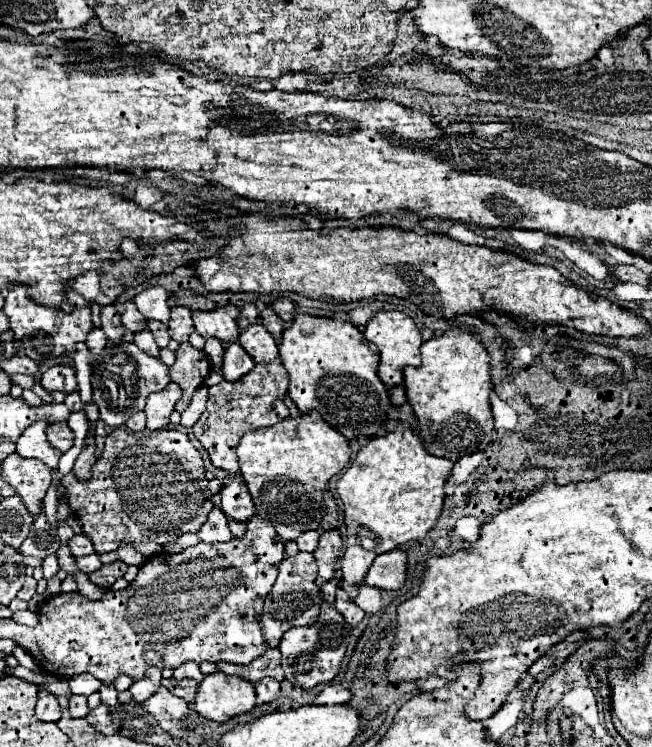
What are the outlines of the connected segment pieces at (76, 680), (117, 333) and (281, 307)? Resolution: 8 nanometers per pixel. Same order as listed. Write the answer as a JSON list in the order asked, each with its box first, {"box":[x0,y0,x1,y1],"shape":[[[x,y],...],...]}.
[{"box":[70,674,102,696],"shape":[[[80,674],[80,676],[72,676],[70,678],[70,690],[74,694],[90,696],[92,692],[98,692],[100,686],[102,686],[102,682],[96,680],[92,674]]]},{"box":[102,306,126,342],"shape":[[[104,306],[102,308],[102,330],[108,336],[110,342],[120,342],[124,338],[126,328],[120,322],[120,314],[114,306]]]},{"box":[272,298,294,322],"shape":[[[278,298],[274,304],[272,304],[272,310],[284,320],[284,322],[292,322],[294,320],[294,302],[290,298]]]}]

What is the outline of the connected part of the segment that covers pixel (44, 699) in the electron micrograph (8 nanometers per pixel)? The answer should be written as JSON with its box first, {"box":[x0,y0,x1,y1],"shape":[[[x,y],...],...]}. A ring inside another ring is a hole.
{"box":[36,690,62,722],"shape":[[[42,690],[36,704],[36,718],[42,722],[58,722],[62,718],[62,710],[56,702],[56,696],[48,690]]]}

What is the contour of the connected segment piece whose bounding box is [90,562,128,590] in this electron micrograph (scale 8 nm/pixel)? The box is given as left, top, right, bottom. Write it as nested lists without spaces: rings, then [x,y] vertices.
[[[114,562],[108,566],[102,566],[96,574],[90,574],[90,582],[98,588],[110,588],[118,578],[122,578],[126,574],[126,564],[124,562]]]

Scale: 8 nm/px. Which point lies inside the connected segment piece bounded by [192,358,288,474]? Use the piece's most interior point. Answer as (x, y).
(233, 408)

